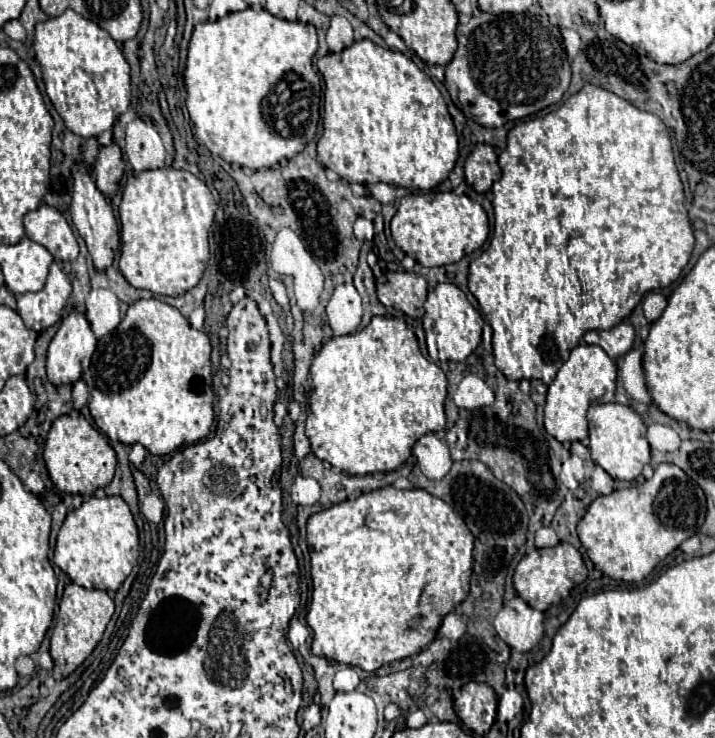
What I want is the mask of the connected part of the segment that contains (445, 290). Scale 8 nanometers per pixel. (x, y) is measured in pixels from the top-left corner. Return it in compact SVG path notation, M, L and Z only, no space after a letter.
M439 284L435 290L429 292L425 302L423 330L431 359L441 362L463 362L479 346L481 328L483 328L481 314L471 306L467 296L455 284Z

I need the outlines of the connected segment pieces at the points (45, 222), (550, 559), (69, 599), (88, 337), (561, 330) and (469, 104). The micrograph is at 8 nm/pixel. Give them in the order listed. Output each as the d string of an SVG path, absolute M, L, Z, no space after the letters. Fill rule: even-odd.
M41 204L37 210L27 212L25 230L27 238L45 246L55 258L55 262L75 260L79 254L79 246L71 226L67 224L59 210L47 204Z
M559 542L553 548L533 550L531 554L523 556L521 562L515 568L513 584L517 594L535 610L545 612L553 604L565 600L575 584L581 584L587 578L587 568L583 564L583 558L577 548L573 548L567 542Z
M69 584L63 592L59 604L59 618L55 620L55 628L51 632L51 656L55 662L53 678L63 680L67 678L83 660L93 652L97 642L101 640L107 622L115 612L115 604L105 590L87 590L77 584Z
M69 312L61 320L61 326L49 344L49 354L47 354L47 378L49 378L49 382L53 386L75 384L83 376L83 372L89 368L95 346L97 346L97 338L95 338L87 318L79 312Z
M585 84L577 94L565 100L557 110L537 116L525 122L515 124L507 135L506 148L498 155L498 165L501 166L501 180L493 184L493 210L495 210L495 228L489 248L471 262L469 268L469 290L479 302L479 310L483 312L485 320L493 328L493 356L495 366L509 378L509 380L523 380L523 378L537 378L543 384L551 384L559 366L567 360L567 354L579 344L587 330L609 330L627 318L633 308L641 302L641 298L659 288L667 288L673 284L683 266L687 266L691 258L691 250L695 244L693 228L685 210L685 194L683 184L675 166L671 140L665 124L649 112L641 112L625 98L595 86Z
M479 12L467 24L457 26L457 42L459 48L445 68L445 86L452 102L461 108L461 112L485 128L501 128L505 122L537 114L543 108L557 104L569 88L571 68L563 48L563 38L559 28L551 26L545 14L523 12L497 16ZM449 84L455 84L457 90L451 91Z

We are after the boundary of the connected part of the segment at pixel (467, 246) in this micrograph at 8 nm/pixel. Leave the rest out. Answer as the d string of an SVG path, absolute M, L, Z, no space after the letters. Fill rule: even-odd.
M421 192L403 196L393 220L391 234L395 244L411 258L415 258L421 266L447 266L459 262L463 256L481 248L489 236L489 220L485 210L467 196L457 196L455 192Z

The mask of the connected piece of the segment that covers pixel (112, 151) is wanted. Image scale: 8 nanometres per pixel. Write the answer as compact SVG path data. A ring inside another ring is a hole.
M115 142L99 150L95 160L95 182L105 196L111 198L119 188L119 182L123 178L123 168L125 164L123 164L121 148Z

